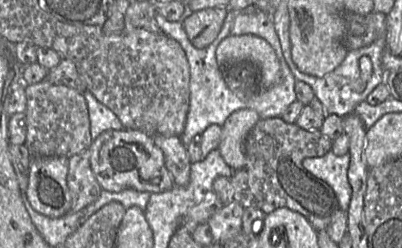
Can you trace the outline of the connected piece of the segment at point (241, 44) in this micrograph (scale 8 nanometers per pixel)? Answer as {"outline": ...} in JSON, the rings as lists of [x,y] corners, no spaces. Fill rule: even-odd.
{"outline":[[[252,34],[228,36],[216,49],[220,68],[241,62],[253,64],[258,72],[260,89],[269,89],[281,77],[279,59],[272,46],[263,38]]]}

